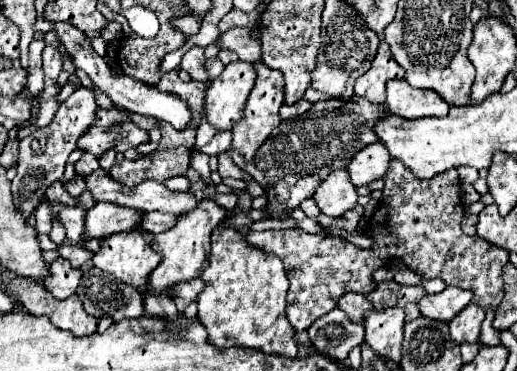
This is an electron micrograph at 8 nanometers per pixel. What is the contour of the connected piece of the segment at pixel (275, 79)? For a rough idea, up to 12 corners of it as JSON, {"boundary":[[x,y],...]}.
{"boundary":[[254,63],[256,83],[232,147],[248,163],[280,123],[282,71]]}

